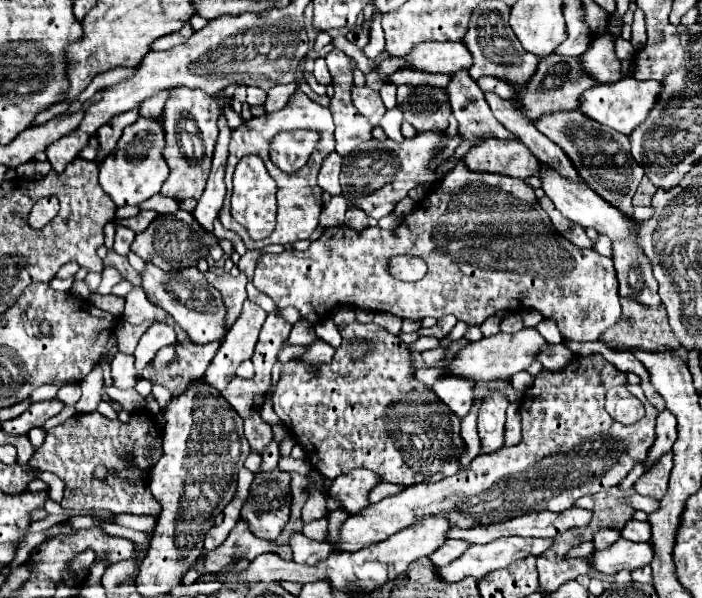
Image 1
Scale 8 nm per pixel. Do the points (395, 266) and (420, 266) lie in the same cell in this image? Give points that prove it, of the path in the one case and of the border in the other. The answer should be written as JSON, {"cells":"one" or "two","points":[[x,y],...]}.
{"cells":"one","points":[[408,268]]}

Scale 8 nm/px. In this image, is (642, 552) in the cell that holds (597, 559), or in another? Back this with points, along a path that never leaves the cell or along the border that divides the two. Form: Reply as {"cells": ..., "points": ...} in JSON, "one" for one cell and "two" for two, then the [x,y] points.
{"cells":"one","points":[[620,558]]}

